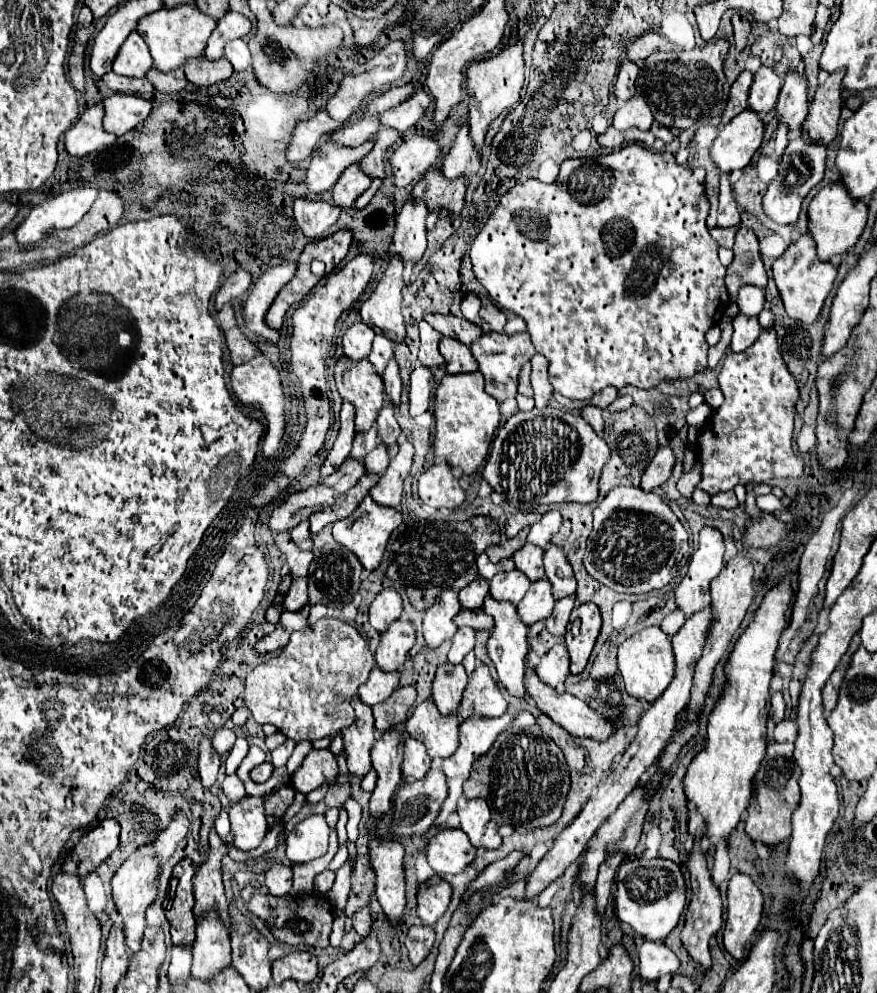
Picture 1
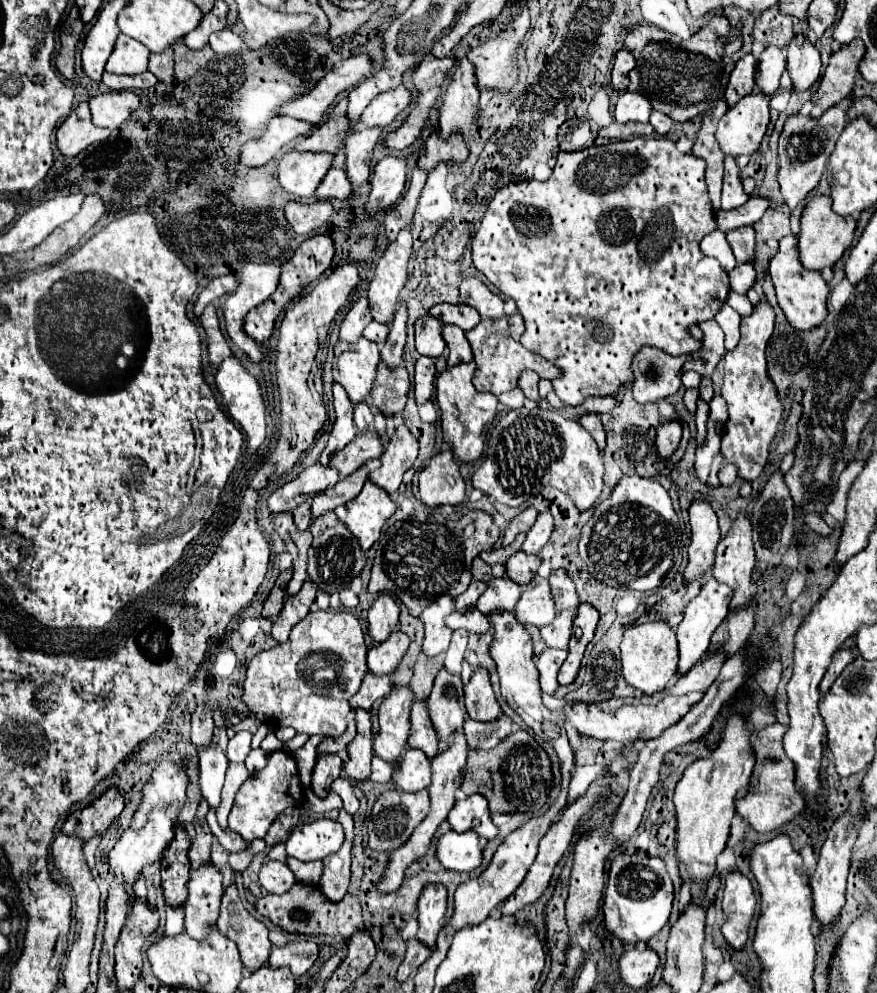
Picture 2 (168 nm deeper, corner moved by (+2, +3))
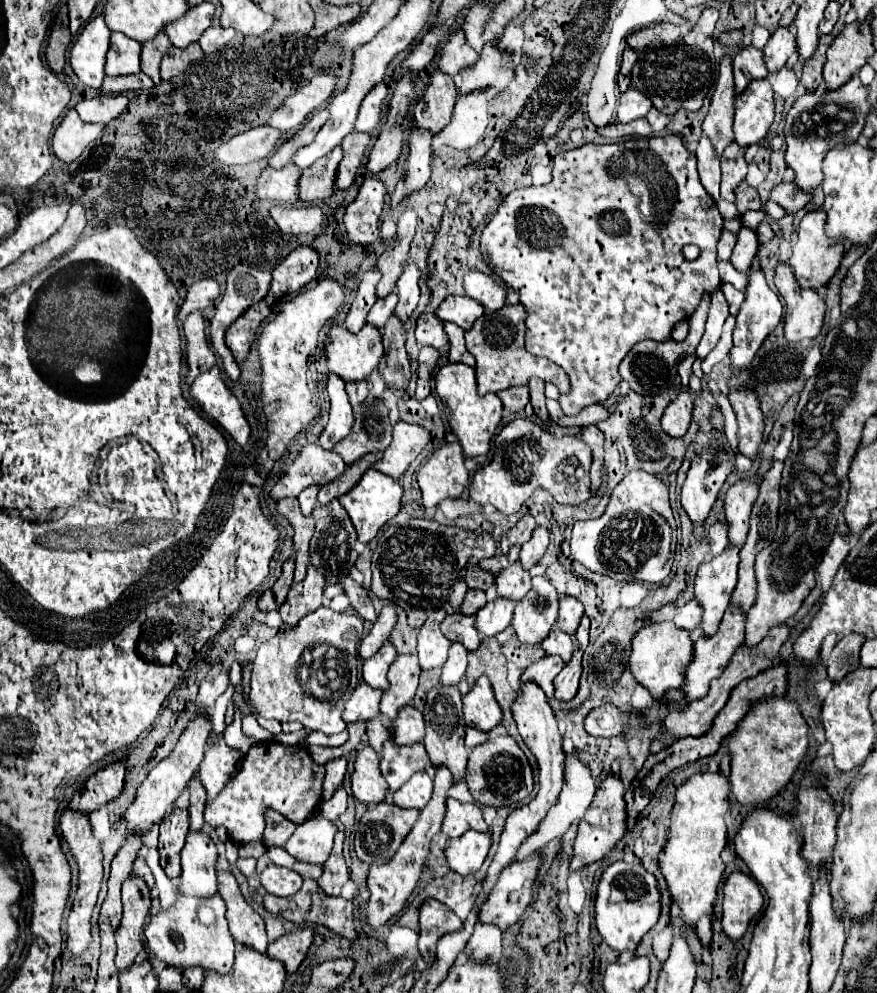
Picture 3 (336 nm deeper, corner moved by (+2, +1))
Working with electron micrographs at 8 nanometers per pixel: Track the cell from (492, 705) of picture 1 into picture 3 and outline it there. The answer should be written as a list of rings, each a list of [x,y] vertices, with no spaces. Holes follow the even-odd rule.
[[[480,676],[480,680],[476,680],[476,684],[462,698],[462,702],[464,702],[466,726],[488,732],[502,722],[502,708],[496,702],[492,684],[488,684],[486,676]]]

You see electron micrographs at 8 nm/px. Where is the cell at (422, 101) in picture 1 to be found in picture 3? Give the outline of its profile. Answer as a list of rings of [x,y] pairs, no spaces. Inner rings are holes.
[[[384,82],[376,84],[360,104],[360,112],[354,124],[356,132],[372,132],[382,120],[382,102],[388,96],[388,86]]]

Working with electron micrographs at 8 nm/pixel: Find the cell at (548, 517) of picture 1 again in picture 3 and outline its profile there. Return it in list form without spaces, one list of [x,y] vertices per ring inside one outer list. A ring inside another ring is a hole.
[[[538,526],[532,534],[532,538],[522,544],[522,550],[520,550],[520,564],[524,570],[530,570],[546,552],[548,548],[548,530],[544,526]]]

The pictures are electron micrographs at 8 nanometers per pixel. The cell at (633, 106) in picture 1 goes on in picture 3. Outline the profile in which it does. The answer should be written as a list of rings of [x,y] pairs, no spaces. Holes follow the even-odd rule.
[[[628,88],[620,96],[618,122],[632,122],[636,118],[644,118],[650,108],[652,108],[652,102],[642,92],[638,92],[636,88]]]

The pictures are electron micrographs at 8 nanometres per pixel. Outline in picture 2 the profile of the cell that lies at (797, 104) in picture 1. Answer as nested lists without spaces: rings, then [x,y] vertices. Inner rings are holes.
[[[796,34],[796,38],[788,44],[786,60],[794,92],[806,92],[820,76],[820,54],[808,36]]]

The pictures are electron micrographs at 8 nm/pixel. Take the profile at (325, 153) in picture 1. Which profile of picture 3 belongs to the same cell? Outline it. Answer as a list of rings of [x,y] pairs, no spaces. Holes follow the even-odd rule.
[[[288,164],[280,170],[266,166],[256,184],[256,198],[260,200],[278,200],[278,202],[296,202],[296,184],[300,180],[300,170],[294,164]]]

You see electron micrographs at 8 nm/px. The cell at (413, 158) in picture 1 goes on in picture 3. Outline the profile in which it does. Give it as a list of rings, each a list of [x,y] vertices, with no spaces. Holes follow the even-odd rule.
[[[368,176],[352,204],[346,206],[344,212],[344,226],[346,234],[354,244],[372,244],[378,240],[378,220],[384,206],[386,188],[378,178]]]

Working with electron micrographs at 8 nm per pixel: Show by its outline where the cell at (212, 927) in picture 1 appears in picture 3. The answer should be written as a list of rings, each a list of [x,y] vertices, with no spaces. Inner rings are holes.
[[[188,832],[186,836],[178,890],[184,896],[212,896],[216,892],[216,846],[204,832]]]

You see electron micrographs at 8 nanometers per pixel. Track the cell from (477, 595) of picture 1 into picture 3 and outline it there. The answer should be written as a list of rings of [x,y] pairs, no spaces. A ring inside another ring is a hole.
[[[468,590],[468,592],[466,592],[466,598],[464,598],[464,602],[462,602],[460,612],[462,612],[464,616],[472,616],[472,614],[476,614],[484,604],[486,604],[486,594],[484,594],[484,592],[472,592],[472,590]]]

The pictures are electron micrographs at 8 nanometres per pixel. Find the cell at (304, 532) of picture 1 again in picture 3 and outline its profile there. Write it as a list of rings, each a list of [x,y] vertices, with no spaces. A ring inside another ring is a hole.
[[[312,484],[312,486],[304,488],[304,492],[300,492],[298,500],[300,500],[300,508],[302,508],[304,516],[310,516],[312,514],[312,508],[314,508],[316,496],[318,496],[318,490],[320,490],[320,486],[318,484]]]

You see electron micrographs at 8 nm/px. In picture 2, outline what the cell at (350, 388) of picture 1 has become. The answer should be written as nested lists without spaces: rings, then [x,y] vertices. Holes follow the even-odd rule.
[[[360,338],[360,342],[356,344],[338,342],[334,354],[338,364],[334,372],[334,382],[338,382],[348,392],[354,406],[366,402],[376,380],[376,368],[380,362],[378,346],[368,342],[366,338]]]

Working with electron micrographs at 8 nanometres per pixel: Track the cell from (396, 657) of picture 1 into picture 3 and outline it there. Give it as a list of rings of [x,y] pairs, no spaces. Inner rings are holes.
[[[386,642],[372,658],[364,660],[364,664],[362,664],[364,682],[372,688],[380,688],[380,690],[386,692],[388,690],[386,674],[388,674],[388,668],[390,668],[392,660],[396,658],[396,654],[398,654],[396,648],[390,642]]]

